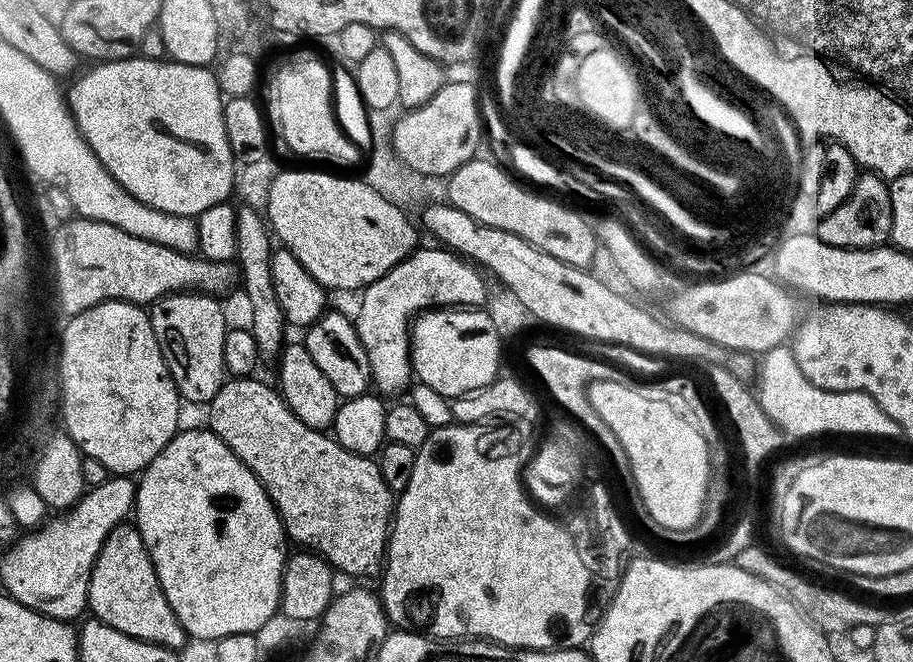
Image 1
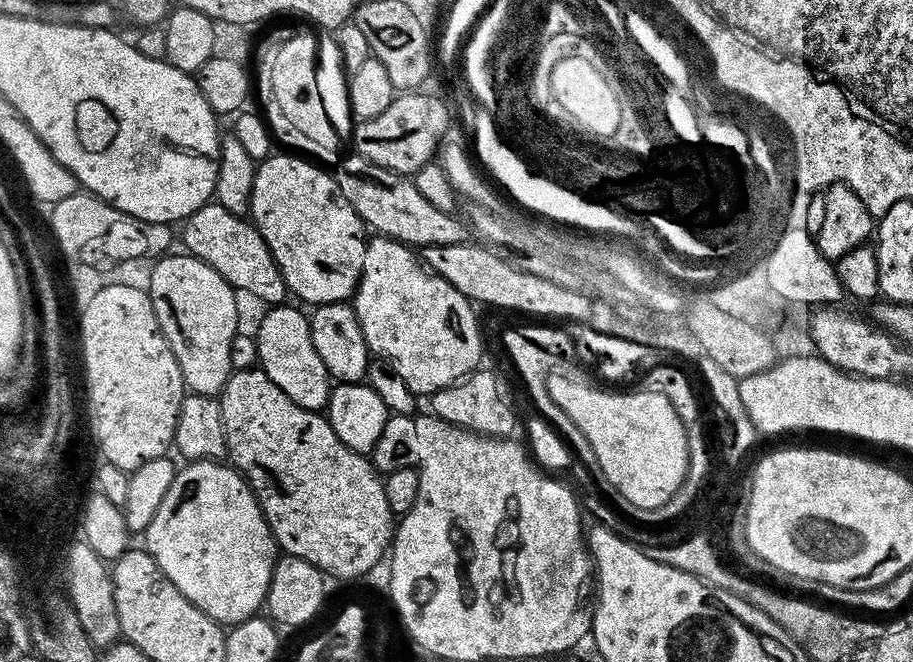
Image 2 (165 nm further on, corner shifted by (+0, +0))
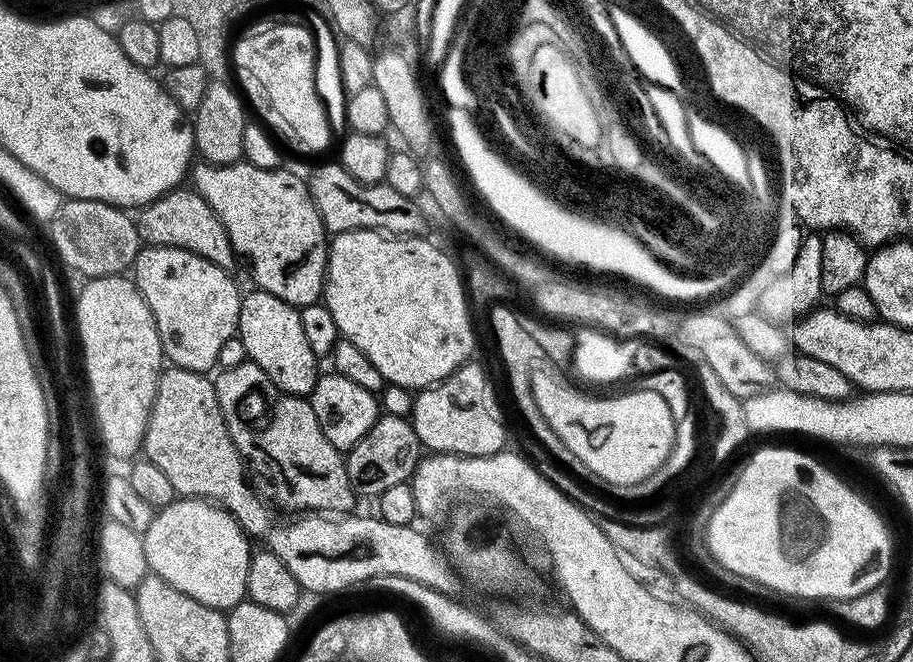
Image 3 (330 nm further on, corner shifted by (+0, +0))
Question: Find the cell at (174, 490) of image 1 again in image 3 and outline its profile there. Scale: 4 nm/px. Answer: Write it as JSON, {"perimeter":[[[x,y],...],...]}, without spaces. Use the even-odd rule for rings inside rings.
{"perimeter":[[[177,498],[155,513],[143,537],[149,569],[182,594],[221,610],[231,610],[245,599],[246,574],[254,548],[248,533],[219,504]]]}

